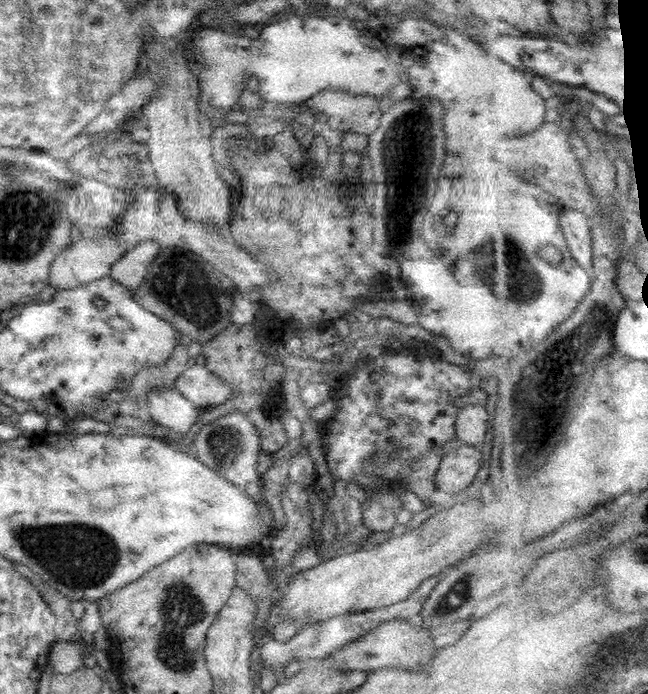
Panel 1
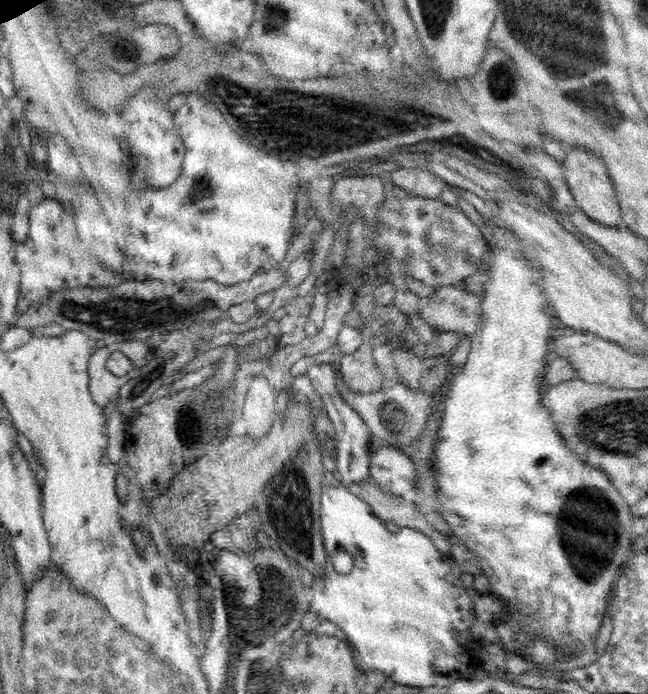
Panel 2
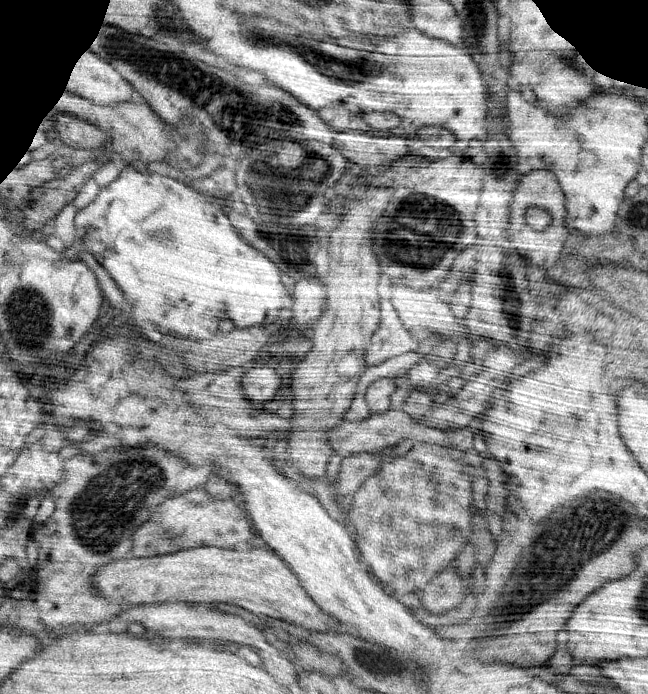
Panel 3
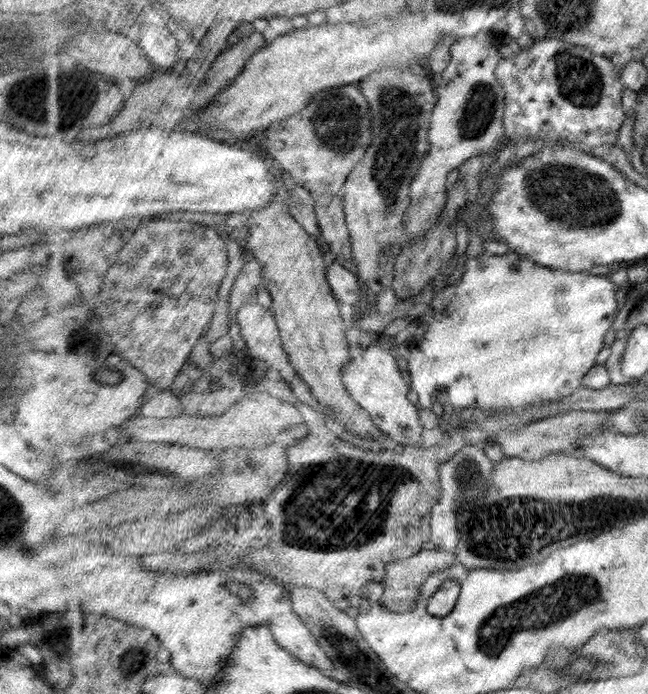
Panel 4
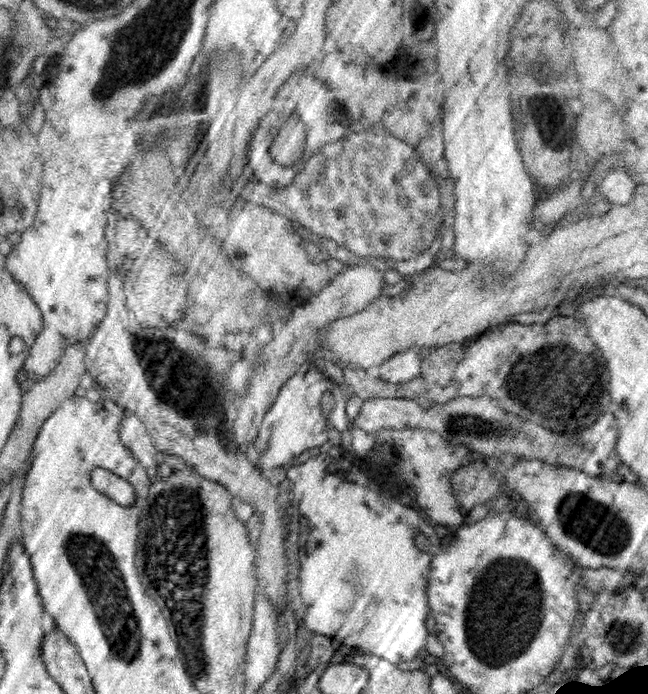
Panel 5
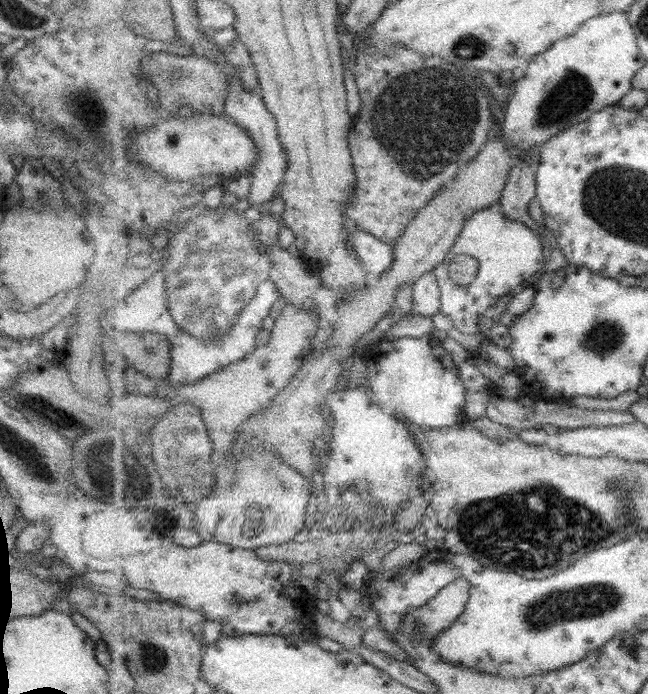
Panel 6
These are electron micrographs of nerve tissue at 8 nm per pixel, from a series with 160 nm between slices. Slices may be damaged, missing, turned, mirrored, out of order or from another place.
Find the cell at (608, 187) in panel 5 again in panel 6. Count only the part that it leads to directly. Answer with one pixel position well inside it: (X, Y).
(215, 15)

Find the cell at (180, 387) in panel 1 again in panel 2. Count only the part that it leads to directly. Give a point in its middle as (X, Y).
(351, 460)

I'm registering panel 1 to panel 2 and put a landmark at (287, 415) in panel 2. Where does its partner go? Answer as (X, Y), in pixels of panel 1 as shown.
(252, 311)

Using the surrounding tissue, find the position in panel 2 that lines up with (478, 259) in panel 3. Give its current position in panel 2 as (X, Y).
(189, 368)

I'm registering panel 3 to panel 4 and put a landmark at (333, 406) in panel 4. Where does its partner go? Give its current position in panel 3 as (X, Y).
(358, 308)

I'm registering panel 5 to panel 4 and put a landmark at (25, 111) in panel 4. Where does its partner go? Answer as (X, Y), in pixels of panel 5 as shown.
(530, 61)

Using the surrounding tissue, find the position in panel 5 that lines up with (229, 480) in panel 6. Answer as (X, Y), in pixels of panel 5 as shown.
(171, 238)

